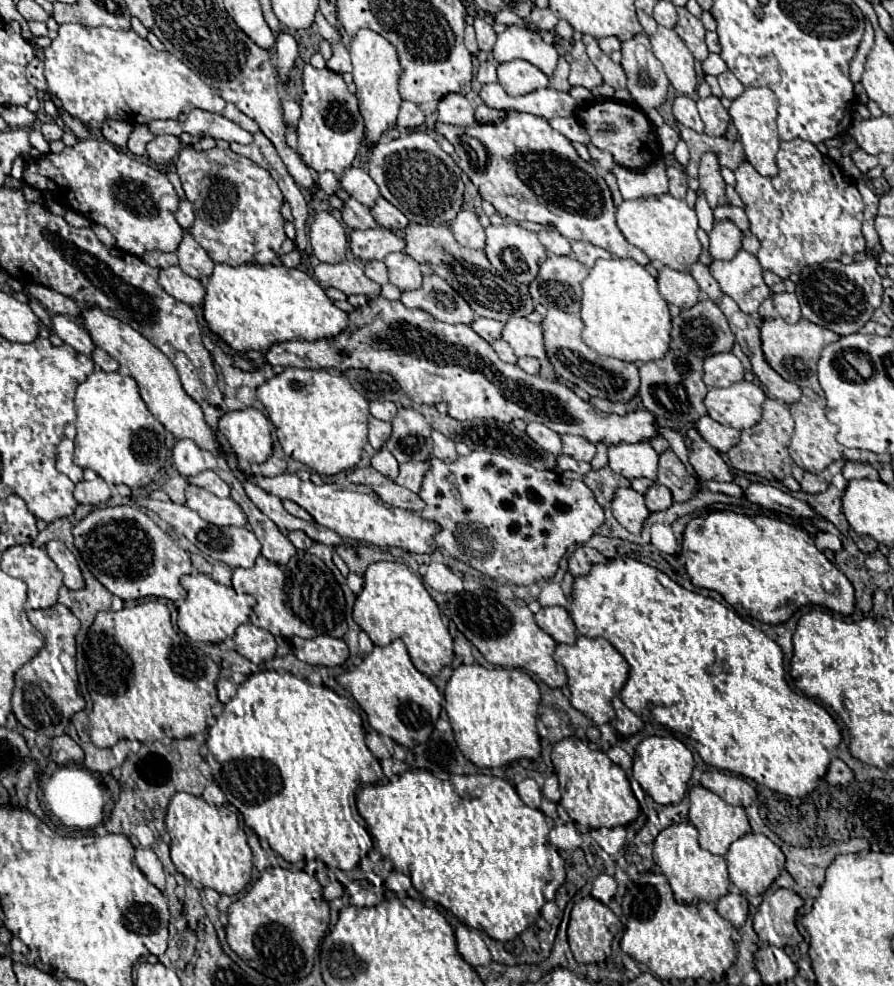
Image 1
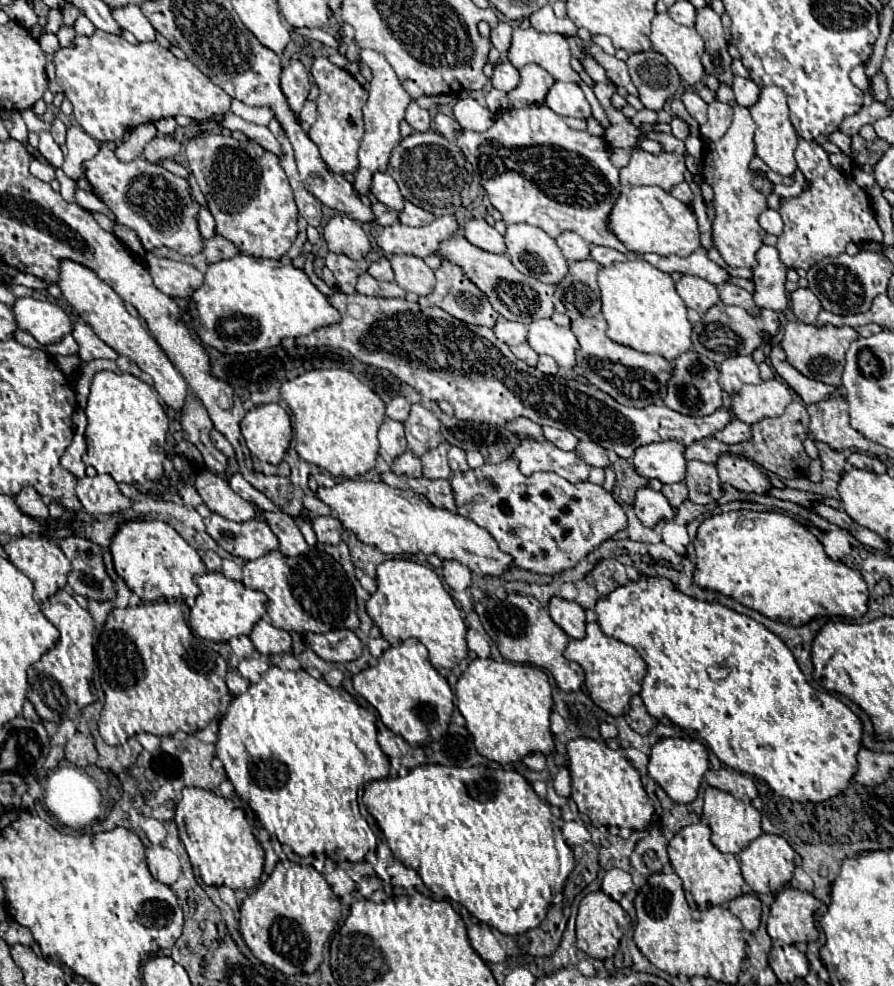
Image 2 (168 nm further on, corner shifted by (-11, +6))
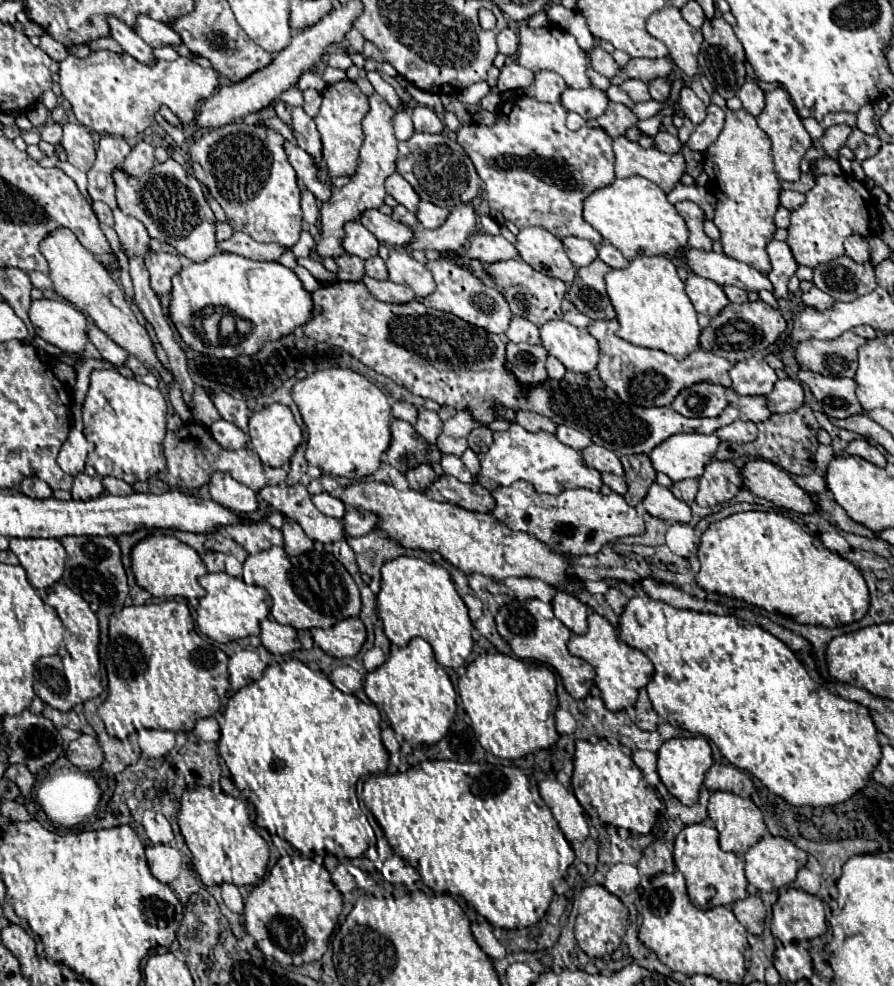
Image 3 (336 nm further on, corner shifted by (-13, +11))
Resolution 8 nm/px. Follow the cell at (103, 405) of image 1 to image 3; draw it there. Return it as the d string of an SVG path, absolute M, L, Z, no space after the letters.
M94 370L90 374L90 390L82 404L84 418L84 436L88 442L94 442L94 452L88 454L88 464L94 466L98 476L114 476L128 484L138 480L148 480L152 474L158 474L166 468L164 456L164 434L166 434L166 400L160 390L154 390L138 380L128 380L116 370Z

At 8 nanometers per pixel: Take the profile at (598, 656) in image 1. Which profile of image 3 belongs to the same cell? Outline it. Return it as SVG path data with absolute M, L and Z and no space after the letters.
M592 612L588 616L588 632L580 636L572 636L568 642L568 650L572 656L578 656L594 666L596 670L596 686L602 692L602 700L608 710L624 710L634 706L638 700L638 690L644 688L654 676L654 664L636 648L630 648L626 642L618 638L616 628L600 614Z

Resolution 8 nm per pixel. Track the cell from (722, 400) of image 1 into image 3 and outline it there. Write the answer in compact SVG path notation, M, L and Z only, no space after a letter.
M792 378L778 380L772 394L768 394L768 406L774 414L796 412L800 406L804 406L804 386Z

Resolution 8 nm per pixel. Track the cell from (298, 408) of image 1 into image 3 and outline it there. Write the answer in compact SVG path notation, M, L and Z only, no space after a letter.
M348 368L316 370L292 388L302 420L308 430L306 460L322 472L360 480L378 470L382 454L390 446L390 402L386 394L364 376Z

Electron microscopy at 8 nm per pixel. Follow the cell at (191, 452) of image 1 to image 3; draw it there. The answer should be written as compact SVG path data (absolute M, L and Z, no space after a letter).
M218 420L212 424L210 428L214 440L222 446L222 448L228 448L228 450L238 450L238 448L244 448L246 442L248 442L248 434L244 430L240 430L236 424L228 422L228 420Z

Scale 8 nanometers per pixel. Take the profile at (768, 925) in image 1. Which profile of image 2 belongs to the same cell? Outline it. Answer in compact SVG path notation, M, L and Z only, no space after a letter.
M784 889L776 895L768 917L768 935L780 943L816 941L818 929L814 925L814 911L820 901L810 893L798 889Z

